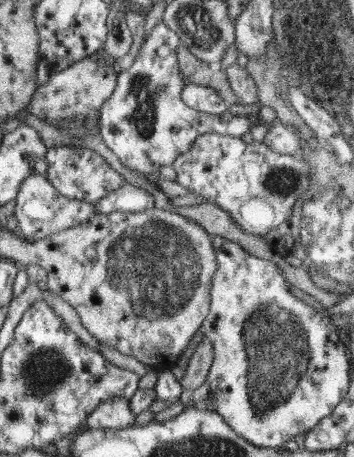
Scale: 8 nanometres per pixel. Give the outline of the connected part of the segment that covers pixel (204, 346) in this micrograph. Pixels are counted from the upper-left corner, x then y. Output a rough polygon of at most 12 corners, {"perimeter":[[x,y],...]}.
{"perimeter":[[203,337],[179,381],[196,390],[206,381],[214,347]]}

